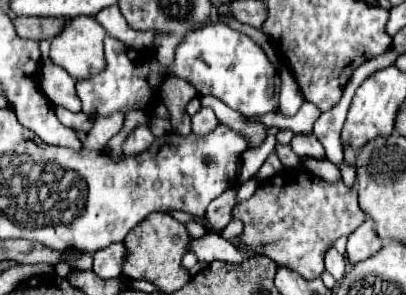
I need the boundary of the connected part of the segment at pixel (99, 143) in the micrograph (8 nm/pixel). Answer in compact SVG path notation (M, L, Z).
M114 113L110 117L96 117L94 119L94 127L90 129L84 147L100 151L108 139L112 139L123 127L124 115L122 113Z

